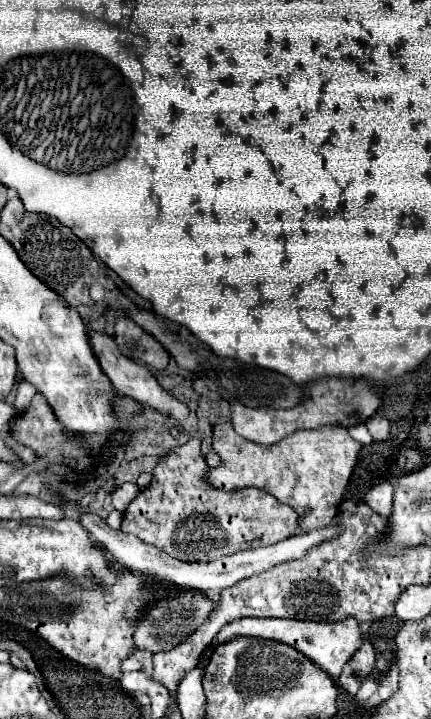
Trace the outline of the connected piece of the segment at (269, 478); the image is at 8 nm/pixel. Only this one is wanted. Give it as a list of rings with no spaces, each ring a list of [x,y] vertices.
[[[220,423],[214,427],[212,439],[214,439],[214,451],[220,455],[222,463],[216,469],[206,471],[206,475],[204,475],[206,483],[220,491],[236,491],[236,489],[244,489],[244,487],[256,487],[264,493],[270,493],[280,503],[290,505],[298,513],[298,527],[302,533],[330,525],[332,517],[338,513],[338,503],[348,485],[352,467],[354,467],[358,451],[360,451],[360,443],[354,441],[348,435],[348,431],[338,425],[326,425],[320,429],[312,429],[312,431],[296,431],[288,437],[284,437],[282,441],[266,447],[266,445],[256,445],[256,443],[246,441],[232,429],[230,423]]]

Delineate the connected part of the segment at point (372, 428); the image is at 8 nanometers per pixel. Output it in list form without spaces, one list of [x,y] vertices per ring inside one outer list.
[[[374,415],[368,423],[366,423],[370,435],[374,437],[374,441],[384,441],[388,437],[388,431],[390,431],[390,423],[388,419],[380,417],[380,415]]]

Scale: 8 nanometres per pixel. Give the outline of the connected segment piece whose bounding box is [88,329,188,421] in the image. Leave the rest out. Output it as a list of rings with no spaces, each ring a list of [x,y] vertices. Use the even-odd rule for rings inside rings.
[[[88,329],[88,339],[90,339],[90,347],[92,347],[92,353],[96,355],[104,375],[110,379],[112,387],[116,389],[118,395],[128,395],[128,397],[134,397],[138,403],[142,405],[148,405],[148,407],[154,407],[156,411],[160,411],[162,415],[166,417],[172,417],[176,421],[182,421],[182,415],[188,415],[188,407],[184,403],[180,403],[178,399],[174,399],[166,389],[162,389],[162,385],[156,381],[156,377],[146,369],[146,367],[138,367],[132,359],[124,357],[120,351],[118,351],[118,345],[114,343],[114,339],[106,333],[98,333],[98,331],[92,331]]]

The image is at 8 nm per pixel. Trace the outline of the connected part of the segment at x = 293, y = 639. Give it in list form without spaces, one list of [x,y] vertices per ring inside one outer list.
[[[254,617],[240,619],[220,629],[218,635],[214,637],[214,645],[226,643],[234,637],[258,637],[258,639],[272,639],[284,645],[292,645],[334,681],[338,679],[344,663],[350,661],[352,653],[360,647],[360,641],[362,641],[362,635],[358,631],[358,621],[354,617],[344,619],[340,623],[314,623],[314,621],[294,621],[294,619],[254,619]]]

